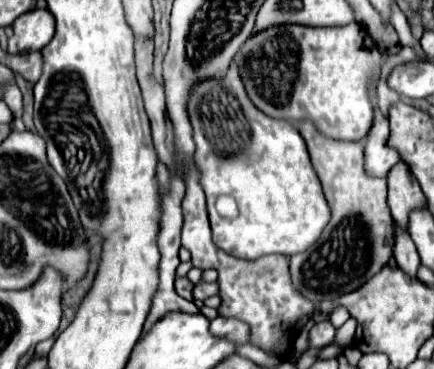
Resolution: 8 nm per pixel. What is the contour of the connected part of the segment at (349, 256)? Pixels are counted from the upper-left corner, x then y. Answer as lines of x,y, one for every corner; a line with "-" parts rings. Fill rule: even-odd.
296,122
300,136
306,140
312,166
322,182
326,202
330,206
330,222
320,238
302,254
290,258
292,286
310,302
336,300
360,284
368,282
392,256
394,232
392,216
386,202
386,178
372,180
364,176
362,142
340,142
316,132
312,122

